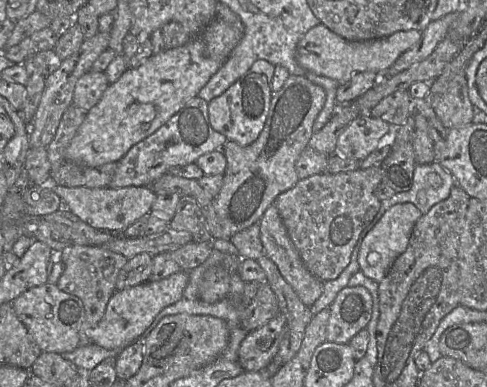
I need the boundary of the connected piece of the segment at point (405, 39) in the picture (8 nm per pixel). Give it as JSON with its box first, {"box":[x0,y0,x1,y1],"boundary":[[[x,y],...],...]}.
{"box":[295,23,420,83],"boundary":[[[321,23],[302,36],[297,44],[295,57],[304,69],[344,83],[356,73],[373,71],[383,74],[403,53],[417,44],[420,38],[419,30],[407,30],[375,40],[348,41]]]}

